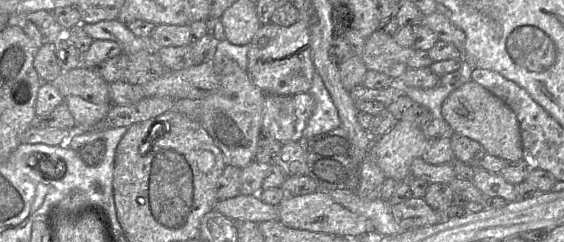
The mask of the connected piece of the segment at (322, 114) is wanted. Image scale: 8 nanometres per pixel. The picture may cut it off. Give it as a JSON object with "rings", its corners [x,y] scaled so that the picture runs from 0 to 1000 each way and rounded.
{"rings":[[[560,298],[548,384],[559,413],[559,438],[535,566],[550,570],[571,554],[603,521],[598,450],[587,397],[574,351],[573,326]]]}

